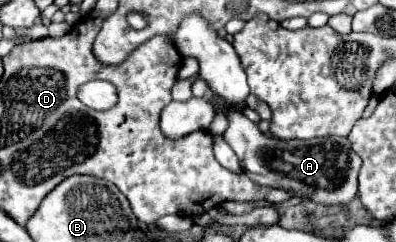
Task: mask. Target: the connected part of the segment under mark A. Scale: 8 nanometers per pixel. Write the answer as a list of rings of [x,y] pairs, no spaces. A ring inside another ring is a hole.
[[[208,92],[208,100],[214,100],[226,110],[228,128],[224,132],[226,142],[236,152],[242,170],[262,186],[282,188],[294,196],[310,198],[320,204],[348,204],[358,192],[358,172],[362,160],[352,152],[350,140],[342,136],[312,138],[312,140],[280,140],[260,132],[258,124],[248,120],[242,110],[224,104],[218,96]]]

